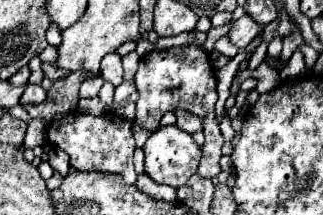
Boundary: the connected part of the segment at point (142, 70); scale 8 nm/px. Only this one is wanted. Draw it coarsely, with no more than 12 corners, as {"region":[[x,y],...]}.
{"region":[[198,45],[140,59],[134,123],[176,109],[204,119],[198,175],[214,179],[224,139],[214,67]]}

